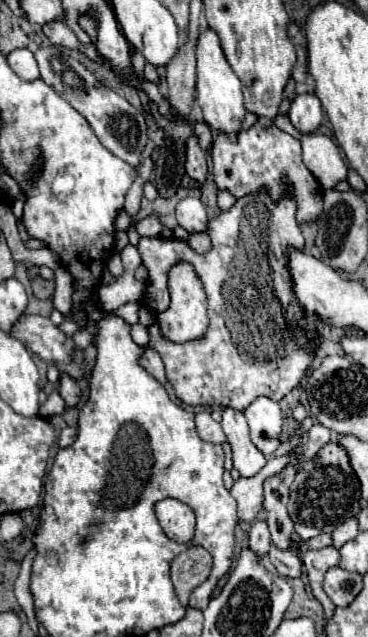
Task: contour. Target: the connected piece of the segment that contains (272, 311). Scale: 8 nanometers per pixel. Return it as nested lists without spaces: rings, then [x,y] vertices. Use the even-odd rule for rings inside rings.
[[[262,188],[260,192],[238,198],[236,204],[228,212],[220,212],[208,224],[208,236],[212,238],[212,250],[208,254],[196,254],[194,250],[186,250],[184,240],[176,238],[140,238],[138,252],[144,268],[148,270],[146,290],[138,306],[160,314],[170,304],[168,294],[168,272],[178,262],[188,262],[194,266],[206,298],[208,298],[208,332],[194,342],[170,342],[160,334],[158,322],[148,326],[150,342],[148,346],[162,356],[166,378],[172,384],[176,396],[190,406],[226,406],[238,412],[244,412],[254,398],[266,396],[270,400],[282,400],[292,388],[300,384],[306,370],[312,366],[316,344],[306,338],[306,332],[298,326],[304,318],[304,310],[294,294],[294,284],[290,278],[290,270],[286,266],[290,258],[290,250],[304,250],[304,238],[300,226],[294,218],[296,202],[292,198],[292,190],[288,188],[288,196],[280,202],[274,202],[268,192]]]

